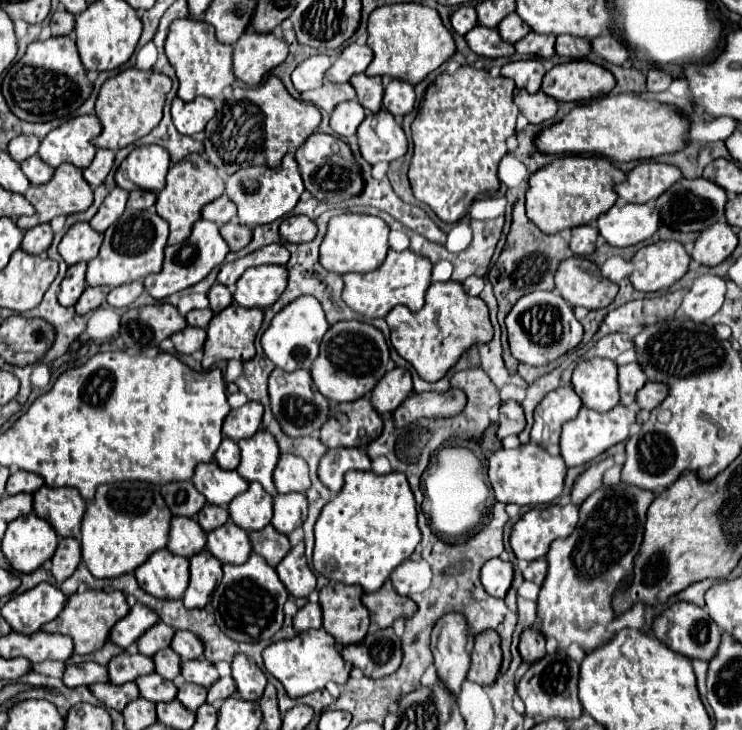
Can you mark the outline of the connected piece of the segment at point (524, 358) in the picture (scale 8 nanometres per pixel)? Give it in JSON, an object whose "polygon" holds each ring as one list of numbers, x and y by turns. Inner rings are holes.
{"polygon":[[534,291,518,299,516,307,506,317,508,343,512,355,526,365,540,367,558,359,560,355,574,349,584,335,580,321,574,317,574,309,554,291]]}

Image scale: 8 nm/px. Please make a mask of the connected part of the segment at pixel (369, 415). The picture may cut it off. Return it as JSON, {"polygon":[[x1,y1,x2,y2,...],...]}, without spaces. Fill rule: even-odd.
{"polygon":[[356,399,352,403,332,403,332,411,328,417,328,423,320,429,320,439,324,445,332,447,366,447,370,441,374,441,382,433,382,419,376,413,376,409,370,405,370,399],[364,429,366,437,360,437,358,431]]}

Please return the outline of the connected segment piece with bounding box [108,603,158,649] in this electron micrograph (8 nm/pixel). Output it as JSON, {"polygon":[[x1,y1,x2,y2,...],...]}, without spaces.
{"polygon":[[136,603,130,613,120,619,112,631,110,631,110,641,122,649,128,649,148,627,152,627,156,623,156,613,154,611,148,611,148,607]]}

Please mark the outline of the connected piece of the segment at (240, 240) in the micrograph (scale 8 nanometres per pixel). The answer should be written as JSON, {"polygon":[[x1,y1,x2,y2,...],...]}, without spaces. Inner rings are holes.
{"polygon":[[230,221,230,223,226,223,226,225,220,227,220,235,228,243,230,251,238,251,238,249,242,249,242,247,246,247,250,243,252,229,240,225,238,221]]}

